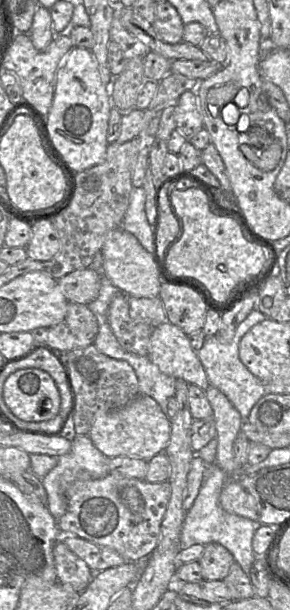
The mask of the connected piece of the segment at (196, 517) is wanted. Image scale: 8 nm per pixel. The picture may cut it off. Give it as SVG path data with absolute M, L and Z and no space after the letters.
M214 464L208 468L205 480L193 506L187 512L182 530L179 535L177 549L183 550L195 544L206 545L219 543L227 548L238 563L248 574L257 560L252 548L252 540L256 530L262 525L257 521L226 512L219 504L220 493L228 481L229 476Z

